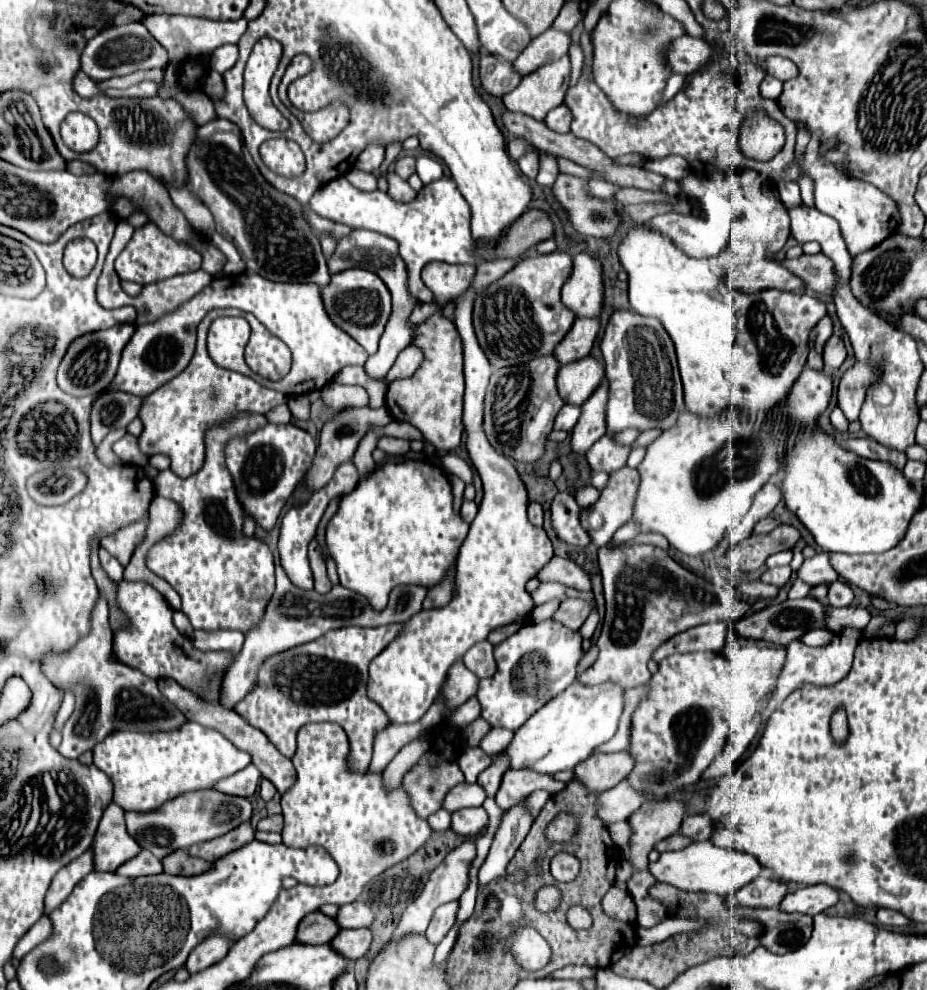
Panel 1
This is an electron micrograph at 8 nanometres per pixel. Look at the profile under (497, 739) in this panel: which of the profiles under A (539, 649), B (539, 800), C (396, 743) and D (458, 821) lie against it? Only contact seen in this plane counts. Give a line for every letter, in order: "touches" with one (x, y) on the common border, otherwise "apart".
A: touches (504, 728)
B: apart
C: apart
D: apart

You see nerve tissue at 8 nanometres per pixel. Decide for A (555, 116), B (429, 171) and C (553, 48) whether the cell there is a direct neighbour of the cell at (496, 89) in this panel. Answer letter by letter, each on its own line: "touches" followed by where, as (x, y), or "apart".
A: apart
B: apart
C: touches (515, 70)

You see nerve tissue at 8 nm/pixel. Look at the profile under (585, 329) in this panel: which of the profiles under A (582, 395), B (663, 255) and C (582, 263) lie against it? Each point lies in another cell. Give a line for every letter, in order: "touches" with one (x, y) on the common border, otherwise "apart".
A: touches (574, 360)
B: apart
C: touches (586, 317)

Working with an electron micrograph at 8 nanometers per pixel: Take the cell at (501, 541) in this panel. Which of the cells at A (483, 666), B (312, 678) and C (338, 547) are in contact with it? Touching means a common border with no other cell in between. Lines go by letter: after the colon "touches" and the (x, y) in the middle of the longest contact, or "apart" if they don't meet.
A: touches (472, 646)
B: touches (367, 678)
C: touches (460, 546)

